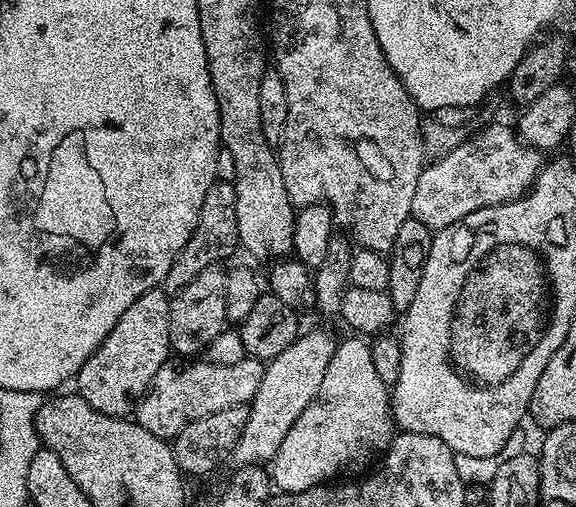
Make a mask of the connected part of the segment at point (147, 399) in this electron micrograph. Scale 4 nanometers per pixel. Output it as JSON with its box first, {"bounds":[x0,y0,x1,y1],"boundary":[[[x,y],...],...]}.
{"bounds":[134,356,265,439],"boundary":[[[245,356],[243,361],[233,365],[212,365],[206,359],[196,359],[193,365],[180,365],[175,369],[172,363],[166,364],[154,375],[152,386],[140,398],[134,420],[146,431],[165,439],[175,439],[194,419],[202,419],[222,407],[248,405],[262,383],[265,366],[255,357]]]}

